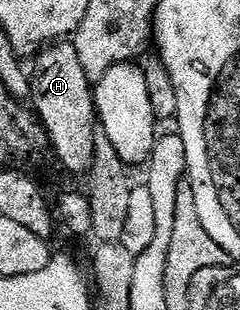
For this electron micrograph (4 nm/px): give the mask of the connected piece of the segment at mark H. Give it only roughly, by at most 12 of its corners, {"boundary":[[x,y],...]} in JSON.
{"boundary":[[72,40],[46,44],[31,105],[67,172],[88,174],[94,82]]}

